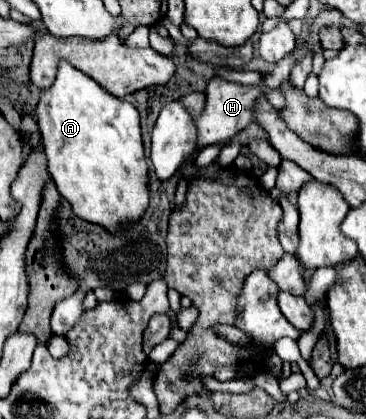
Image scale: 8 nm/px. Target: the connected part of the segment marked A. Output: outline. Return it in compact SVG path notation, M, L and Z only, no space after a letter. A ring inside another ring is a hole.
M61 60L55 82L43 90L35 114L47 156L47 172L55 180L59 194L69 200L73 212L79 218L101 224L111 232L115 232L121 224L131 224L133 220L141 218L149 204L147 164L143 160L145 154L141 142L139 112L131 102L105 92L85 72L77 70L67 60Z

